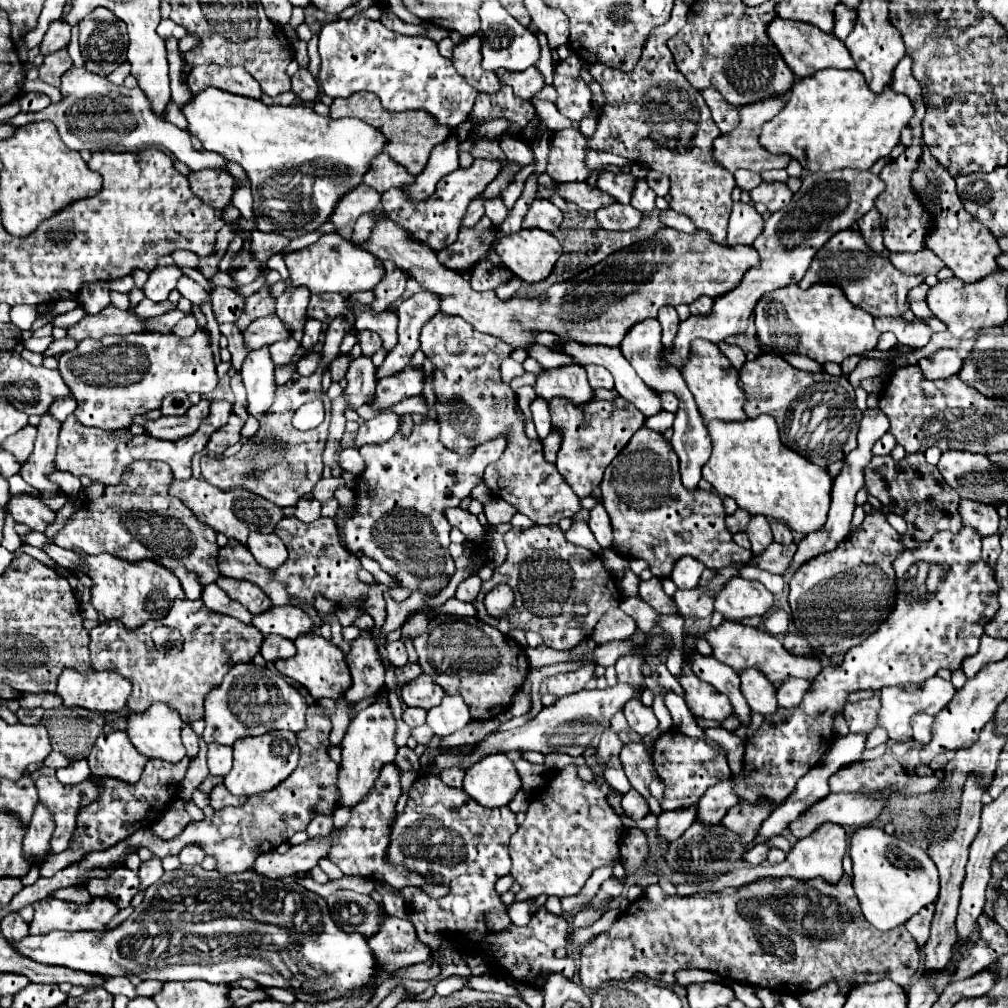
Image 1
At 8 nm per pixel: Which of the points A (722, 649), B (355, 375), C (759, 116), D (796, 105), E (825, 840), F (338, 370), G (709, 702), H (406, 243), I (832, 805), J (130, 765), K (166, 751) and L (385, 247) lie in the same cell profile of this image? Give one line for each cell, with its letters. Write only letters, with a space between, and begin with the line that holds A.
A
B
C
D
E
F
G
H L
I
J
K

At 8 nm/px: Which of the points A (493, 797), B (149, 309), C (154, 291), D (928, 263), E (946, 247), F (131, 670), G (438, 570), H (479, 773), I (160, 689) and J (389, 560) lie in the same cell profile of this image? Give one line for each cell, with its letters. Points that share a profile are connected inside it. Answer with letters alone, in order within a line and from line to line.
A H
B
C
D
E
F I
G J

